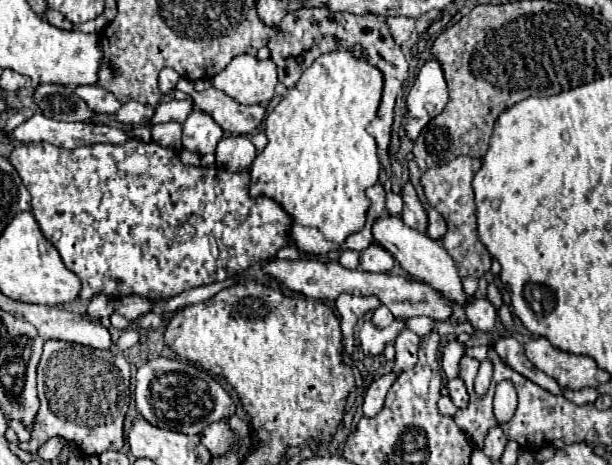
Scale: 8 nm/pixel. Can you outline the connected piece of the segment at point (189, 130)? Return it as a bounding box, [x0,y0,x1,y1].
[183,109,223,153]

